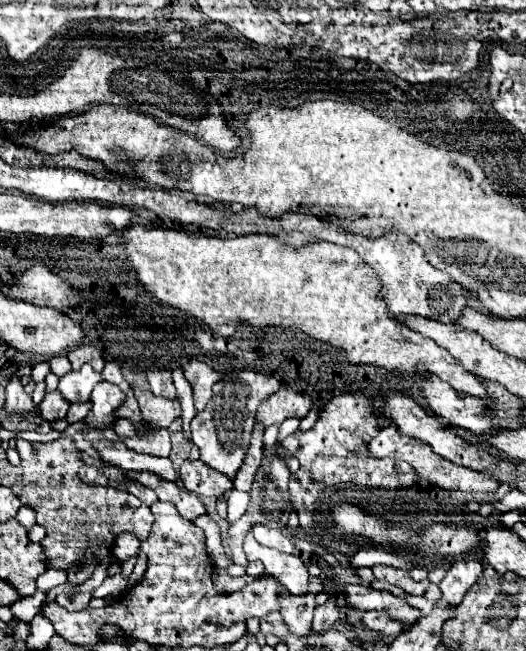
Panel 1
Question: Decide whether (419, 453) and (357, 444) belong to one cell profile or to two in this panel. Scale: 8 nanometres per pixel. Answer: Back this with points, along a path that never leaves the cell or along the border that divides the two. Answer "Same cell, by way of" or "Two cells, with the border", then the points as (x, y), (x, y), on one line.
Two cells, with the border (383, 424), (378, 434), (367, 444), (371, 456), (378, 459), (391, 457), (399, 462), (409, 463), (418, 472), (422, 480)

